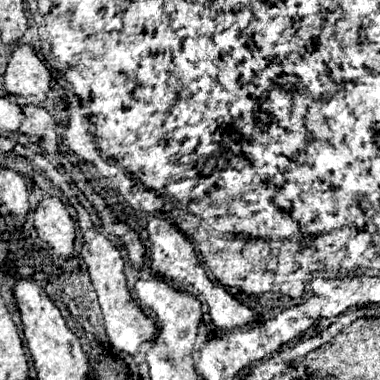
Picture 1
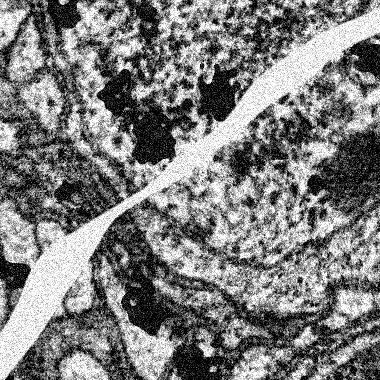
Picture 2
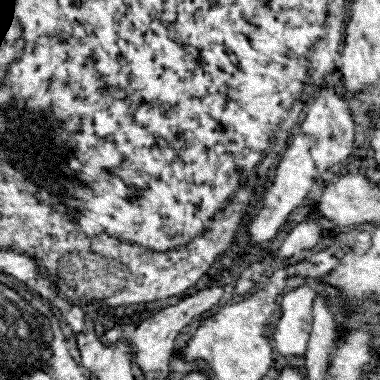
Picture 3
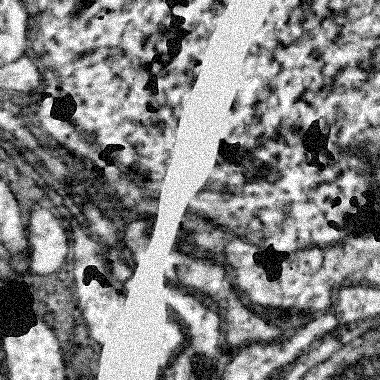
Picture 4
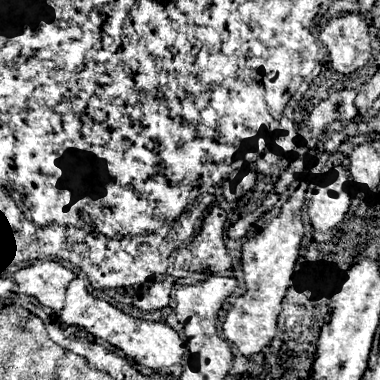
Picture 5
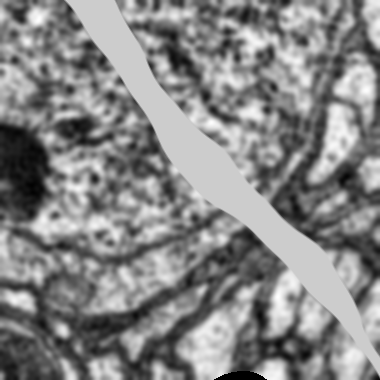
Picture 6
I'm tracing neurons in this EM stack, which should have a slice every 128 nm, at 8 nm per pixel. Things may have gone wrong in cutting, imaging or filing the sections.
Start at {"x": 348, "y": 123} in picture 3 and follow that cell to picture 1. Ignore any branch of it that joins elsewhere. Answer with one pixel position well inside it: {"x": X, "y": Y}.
{"x": 11, "y": 23}

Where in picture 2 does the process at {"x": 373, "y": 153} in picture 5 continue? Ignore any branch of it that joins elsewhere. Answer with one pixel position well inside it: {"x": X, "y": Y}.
{"x": 17, "y": 237}

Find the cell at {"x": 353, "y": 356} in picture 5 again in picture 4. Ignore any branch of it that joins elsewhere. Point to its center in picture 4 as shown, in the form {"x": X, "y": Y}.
{"x": 35, "y": 360}

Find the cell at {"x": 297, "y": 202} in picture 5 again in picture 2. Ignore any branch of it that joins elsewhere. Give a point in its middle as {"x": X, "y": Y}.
{"x": 151, "y": 345}

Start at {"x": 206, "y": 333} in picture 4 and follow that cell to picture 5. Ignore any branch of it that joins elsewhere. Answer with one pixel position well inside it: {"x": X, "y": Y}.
{"x": 196, "y": 304}

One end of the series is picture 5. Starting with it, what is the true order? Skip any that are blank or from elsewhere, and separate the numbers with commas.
5, 1, 4, 2, 6, 3

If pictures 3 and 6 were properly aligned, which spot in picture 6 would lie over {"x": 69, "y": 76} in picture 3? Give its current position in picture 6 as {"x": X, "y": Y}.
{"x": 39, "y": 92}

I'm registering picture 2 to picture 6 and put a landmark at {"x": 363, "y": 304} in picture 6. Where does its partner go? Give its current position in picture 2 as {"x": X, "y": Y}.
{"x": 7, "y": 296}

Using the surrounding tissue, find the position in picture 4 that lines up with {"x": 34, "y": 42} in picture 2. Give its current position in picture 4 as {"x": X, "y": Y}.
{"x": 21, "y": 51}

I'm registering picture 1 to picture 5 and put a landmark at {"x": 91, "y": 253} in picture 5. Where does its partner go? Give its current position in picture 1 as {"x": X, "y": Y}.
{"x": 300, "y": 255}

